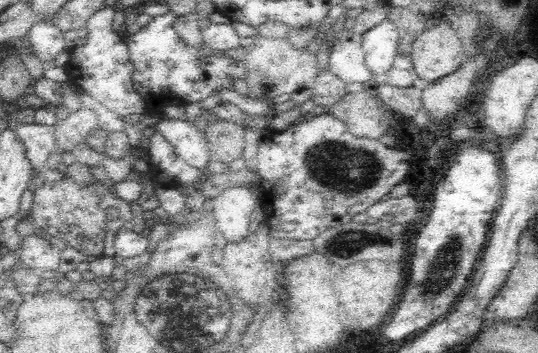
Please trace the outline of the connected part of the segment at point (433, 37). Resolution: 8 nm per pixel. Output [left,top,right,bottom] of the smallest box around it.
[410,18,466,83]

